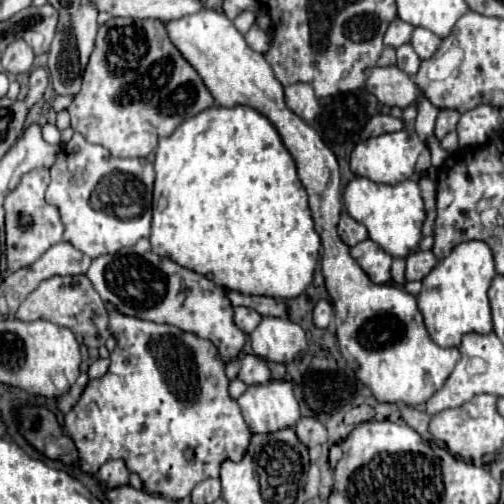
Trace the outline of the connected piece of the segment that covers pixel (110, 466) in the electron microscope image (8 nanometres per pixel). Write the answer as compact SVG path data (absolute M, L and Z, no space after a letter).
M108 460L106 464L100 466L98 470L98 480L110 488L114 486L122 486L128 484L128 468L124 464L124 460Z

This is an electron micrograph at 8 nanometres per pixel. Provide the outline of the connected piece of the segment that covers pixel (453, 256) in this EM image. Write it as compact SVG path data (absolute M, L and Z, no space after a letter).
M462 242L444 260L440 260L432 272L422 280L418 294L418 310L424 316L424 324L432 340L442 346L460 346L460 340L468 332L486 334L492 330L492 316L488 304L488 286L496 276L494 258L484 242Z

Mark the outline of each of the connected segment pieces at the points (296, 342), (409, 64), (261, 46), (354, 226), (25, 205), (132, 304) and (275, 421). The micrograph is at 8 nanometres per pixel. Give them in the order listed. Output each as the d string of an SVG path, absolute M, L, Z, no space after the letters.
M262 318L258 328L250 334L256 356L270 362L292 362L294 356L306 350L304 330L288 318Z
M402 44L398 50L396 50L396 56L398 56L398 68L410 76L414 76L418 72L418 66L420 66L420 58L416 56L414 48L410 44Z
M256 24L244 34L244 38L246 38L246 42L248 42L248 46L252 48L252 50L256 50L256 52L260 52L260 54L264 54L264 52L268 52L268 48L270 48L270 38L268 38L268 32L264 32L262 28L258 28Z
M342 212L342 216L340 216L338 234L340 234L342 242L348 244L350 248L352 248L354 244L358 244L358 242L362 242L362 240L368 238L368 230L366 230L362 224L358 224L354 218L350 218L346 212Z
M36 168L22 176L20 184L4 198L6 210L6 258L8 270L18 270L36 262L52 244L62 242L64 224L56 206L48 204L44 198L46 186L50 182L48 168Z
M146 238L116 254L94 258L86 276L102 300L110 302L120 314L156 324L172 324L184 332L194 332L196 336L210 340L224 362L238 356L246 342L246 334L232 320L232 306L224 296L224 288L218 288L212 280L182 268L170 258L152 254Z
M270 380L264 386L248 386L238 398L238 406L252 434L270 434L294 428L300 420L300 408L290 382Z

